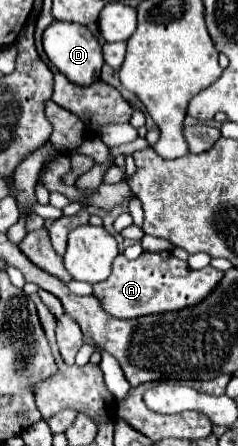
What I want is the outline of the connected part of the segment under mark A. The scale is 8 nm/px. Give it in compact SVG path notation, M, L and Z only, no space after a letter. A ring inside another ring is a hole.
M144 251L138 259L130 261L122 253L114 259L112 275L94 285L94 295L102 301L102 307L118 317L118 319L132 319L140 315L152 315L162 311L178 311L180 307L190 307L198 303L198 299L206 297L222 279L222 271L214 267L204 267L194 271L188 267L186 261L176 259L170 251L148 253Z

